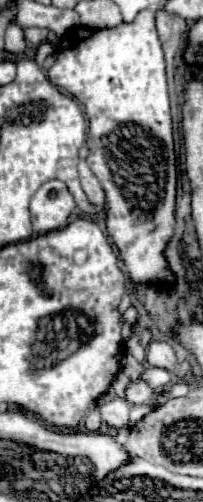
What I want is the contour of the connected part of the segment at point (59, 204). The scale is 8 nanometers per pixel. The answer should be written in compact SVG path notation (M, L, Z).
M50 180L38 188L30 202L32 228L36 234L46 234L68 224L68 216L76 208L72 194L60 180Z

